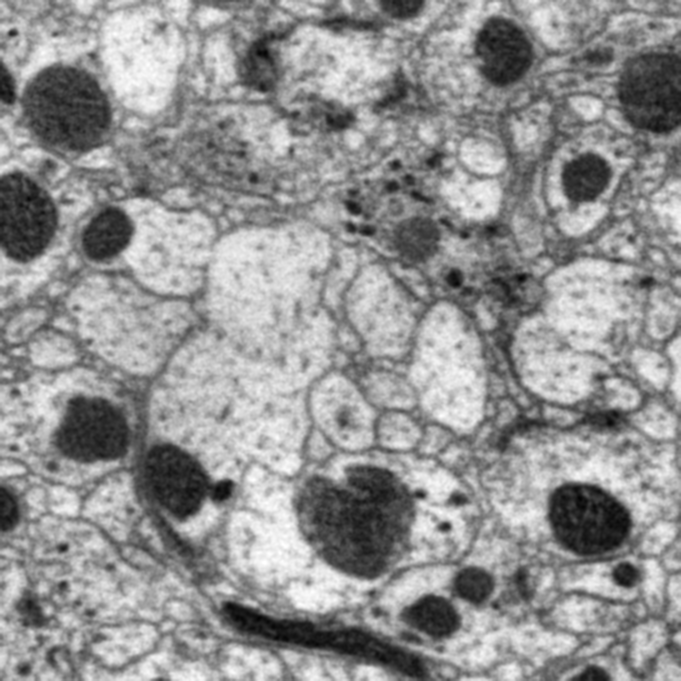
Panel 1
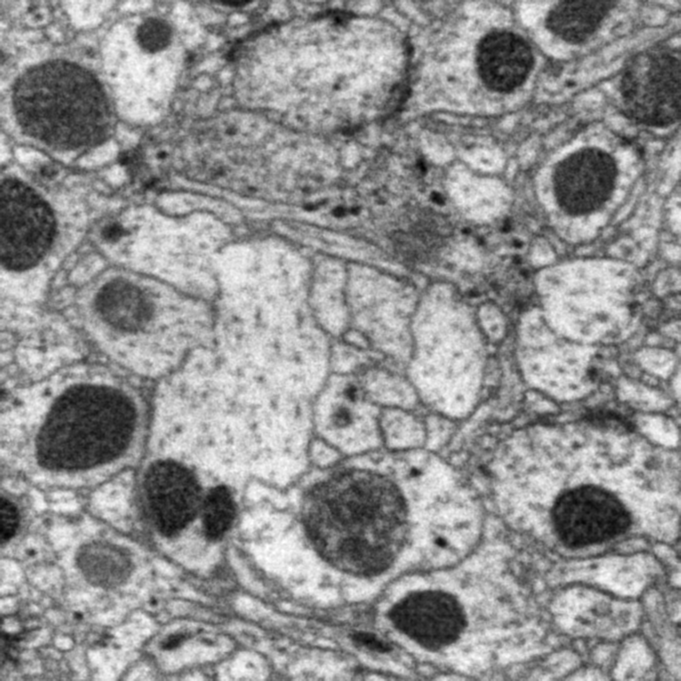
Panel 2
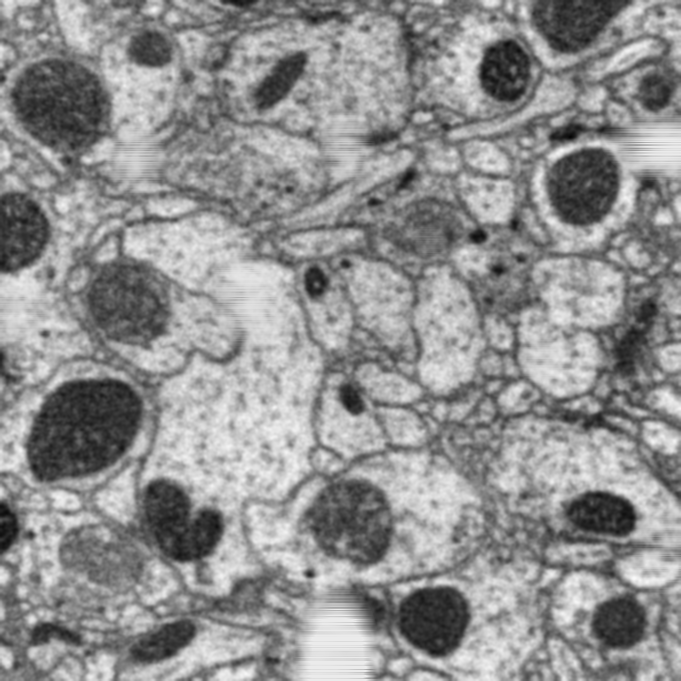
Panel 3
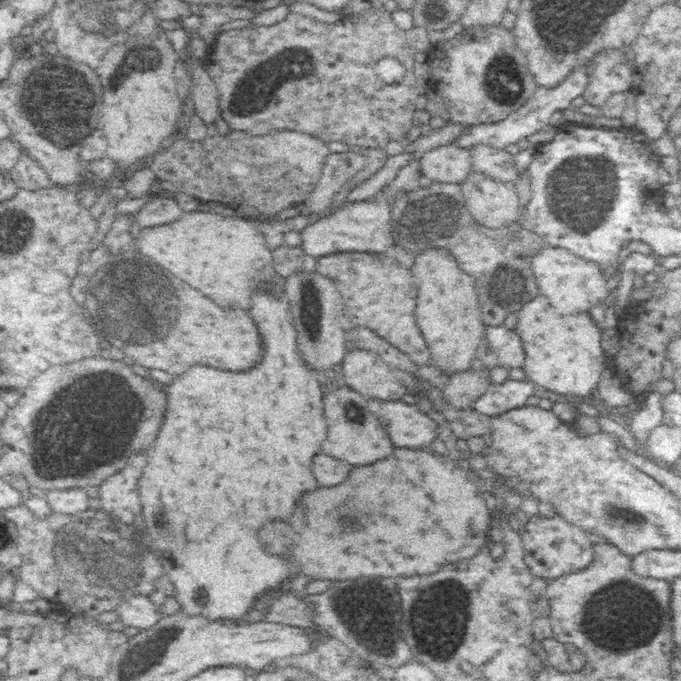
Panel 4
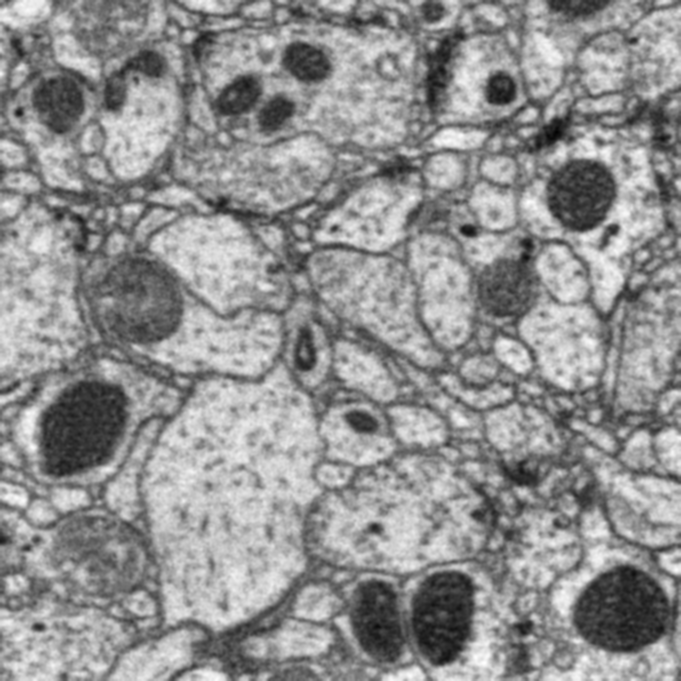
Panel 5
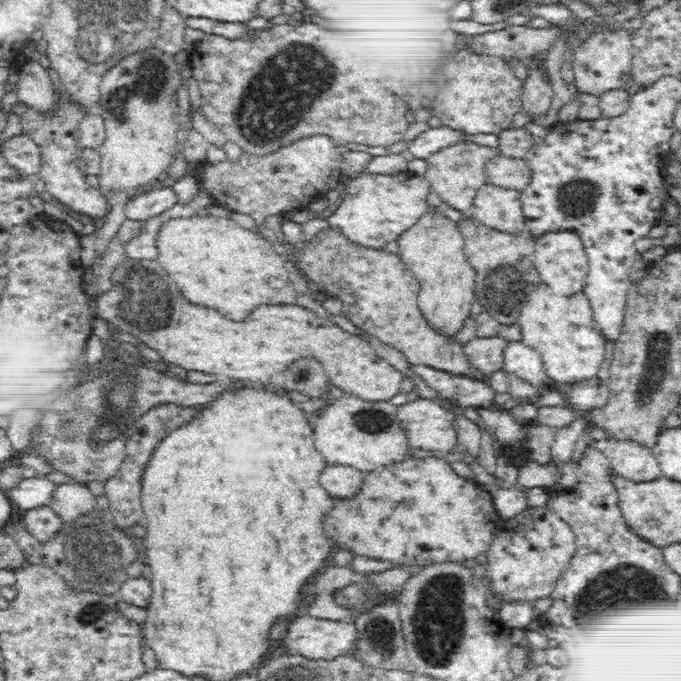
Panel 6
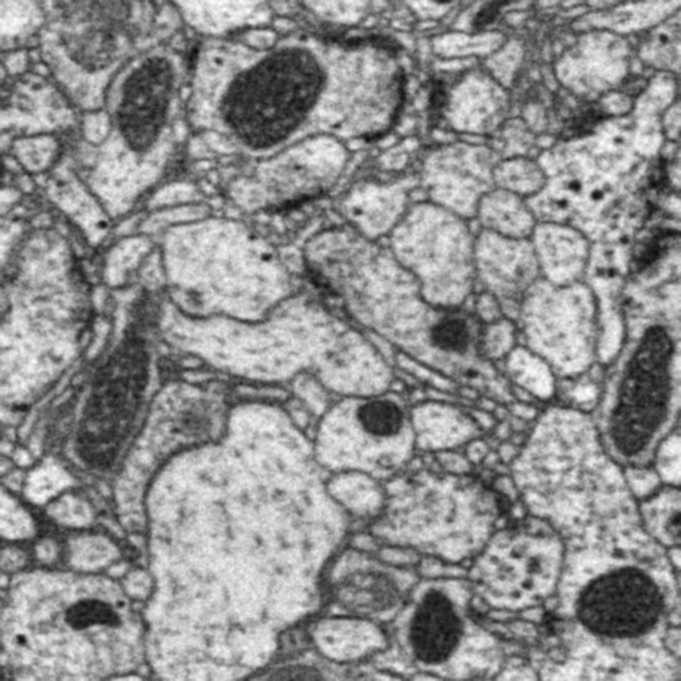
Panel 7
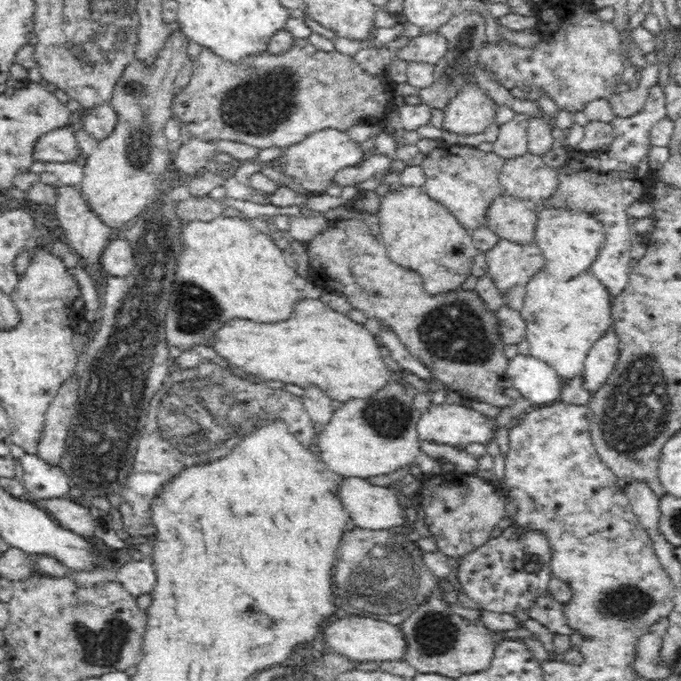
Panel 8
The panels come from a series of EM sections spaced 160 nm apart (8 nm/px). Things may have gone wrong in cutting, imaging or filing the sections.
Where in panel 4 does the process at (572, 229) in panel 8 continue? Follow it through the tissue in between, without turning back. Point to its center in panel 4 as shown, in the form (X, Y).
(574, 285)

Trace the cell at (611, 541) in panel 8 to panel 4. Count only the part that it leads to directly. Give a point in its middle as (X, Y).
(623, 622)

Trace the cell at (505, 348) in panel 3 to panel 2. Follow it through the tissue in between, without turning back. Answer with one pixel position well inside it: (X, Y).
(493, 323)

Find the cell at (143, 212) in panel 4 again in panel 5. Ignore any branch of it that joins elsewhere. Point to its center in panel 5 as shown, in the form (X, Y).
(155, 217)

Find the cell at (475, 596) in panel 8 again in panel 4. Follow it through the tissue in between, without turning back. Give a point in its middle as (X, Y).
(553, 548)

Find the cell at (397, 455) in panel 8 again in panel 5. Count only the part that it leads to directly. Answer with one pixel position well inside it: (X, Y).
(365, 449)

